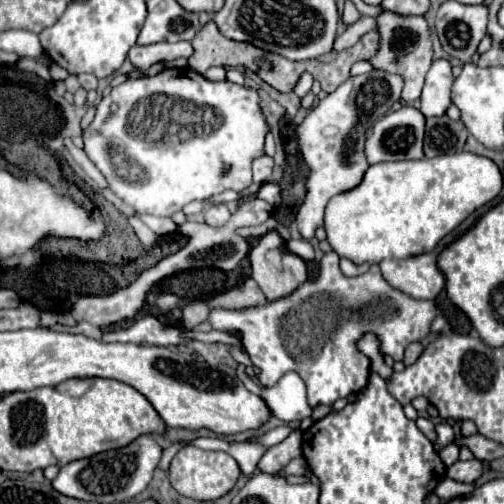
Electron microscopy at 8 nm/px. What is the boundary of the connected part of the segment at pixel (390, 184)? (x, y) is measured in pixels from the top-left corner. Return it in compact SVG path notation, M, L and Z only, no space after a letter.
M459 152L423 160L379 162L369 166L363 182L353 188L353 192L343 192L341 196L329 200L325 210L327 240L339 256L345 256L355 264L379 264L385 258L417 256L423 252L431 252L443 236L455 230L477 208L491 202L499 192L501 172L497 164L473 152Z

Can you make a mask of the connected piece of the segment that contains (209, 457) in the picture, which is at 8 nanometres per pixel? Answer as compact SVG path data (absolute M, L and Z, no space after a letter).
M195 446L181 448L169 466L169 482L171 486L187 498L199 500L199 502L215 502L217 498L225 496L237 482L241 474L241 468L237 460L233 460L227 452L207 452Z

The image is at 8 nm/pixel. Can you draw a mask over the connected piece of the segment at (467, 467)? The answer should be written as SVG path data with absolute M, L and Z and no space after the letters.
M457 460L449 470L447 470L447 476L451 480L457 480L457 482L467 482L467 484L473 484L483 472L483 464L479 460L469 460L469 462L461 462Z

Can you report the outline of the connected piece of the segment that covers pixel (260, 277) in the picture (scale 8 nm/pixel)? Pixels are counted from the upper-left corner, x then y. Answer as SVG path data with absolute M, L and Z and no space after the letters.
M271 230L261 236L259 244L251 248L251 276L267 296L267 300L277 300L293 292L299 284L307 280L307 268L303 258L281 252L283 238Z

